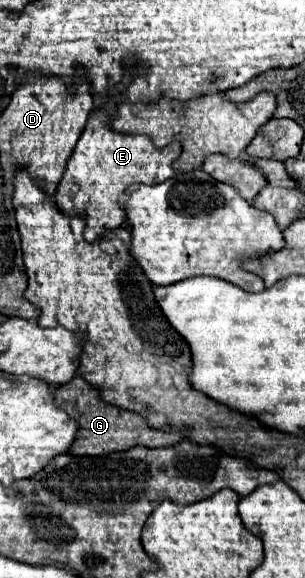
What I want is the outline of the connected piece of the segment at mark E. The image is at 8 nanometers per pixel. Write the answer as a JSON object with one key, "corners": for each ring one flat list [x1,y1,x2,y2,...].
{"corners":[[114,104,104,106,100,112,92,112,70,160,64,170,64,176,58,184,54,202,66,216,82,216,86,218,84,238,88,242,96,240,106,230,118,228,126,214,118,206,118,198,126,186,134,182,142,184,160,184,174,176,172,162,180,156,182,146,172,142,164,150,156,150,156,146,146,136,130,136,114,132,108,122,110,116,116,112]]}

